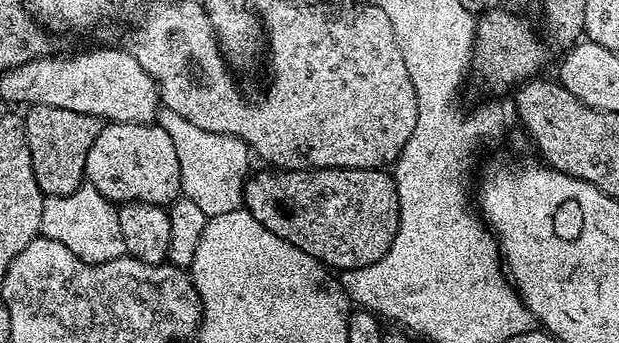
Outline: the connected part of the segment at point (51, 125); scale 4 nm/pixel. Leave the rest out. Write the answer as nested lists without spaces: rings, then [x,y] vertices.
[[[54,105],[29,106],[25,111],[28,112],[23,112],[22,115],[24,132],[30,145],[30,161],[34,165],[34,177],[40,190],[45,196],[74,193],[85,182],[86,153],[90,153],[90,145],[94,145],[98,133],[102,133],[102,129],[106,126],[105,120],[86,113],[74,113],[70,109],[54,109]]]

